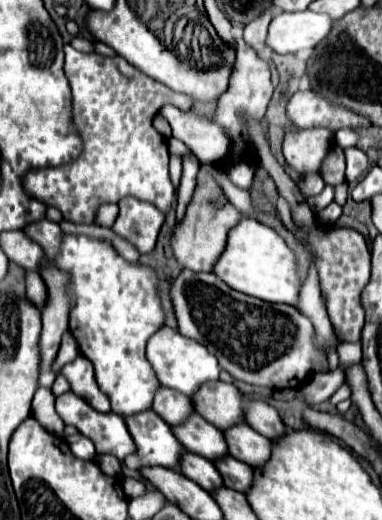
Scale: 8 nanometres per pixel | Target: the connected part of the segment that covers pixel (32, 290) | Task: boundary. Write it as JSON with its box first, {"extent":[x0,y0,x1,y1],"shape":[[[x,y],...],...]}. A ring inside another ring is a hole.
{"extent":[25,273,47,309],"shape":[[[27,273],[25,281],[27,281],[27,299],[37,309],[43,309],[47,303],[47,285],[45,285],[43,277],[39,273]]]}

